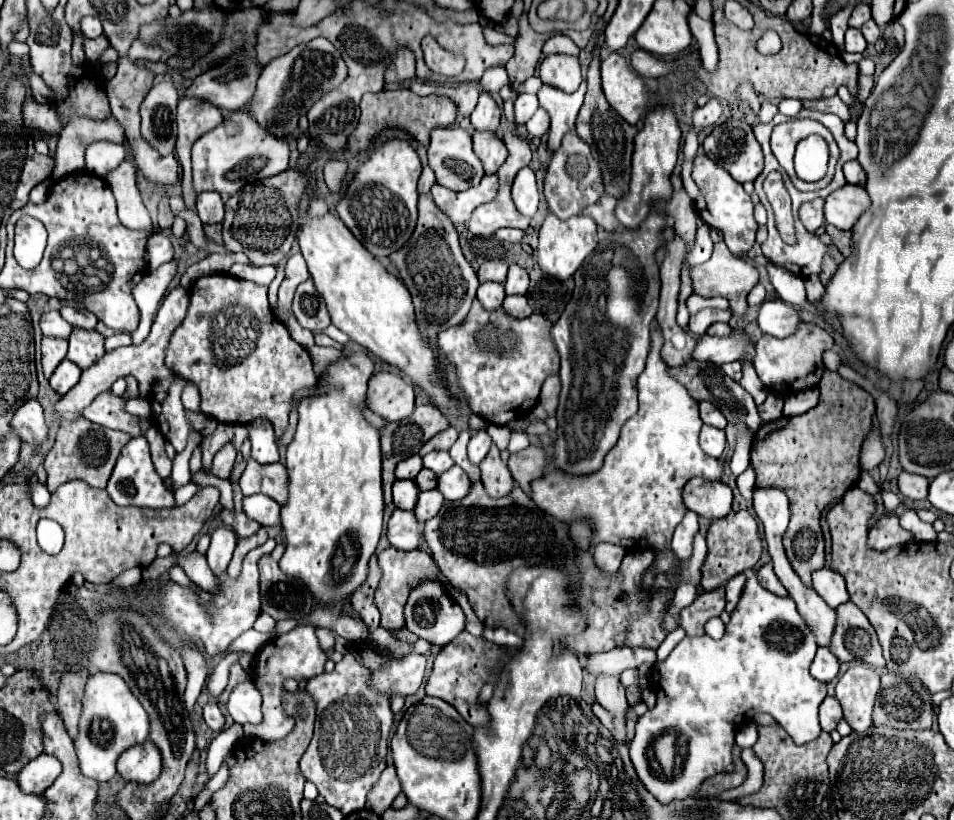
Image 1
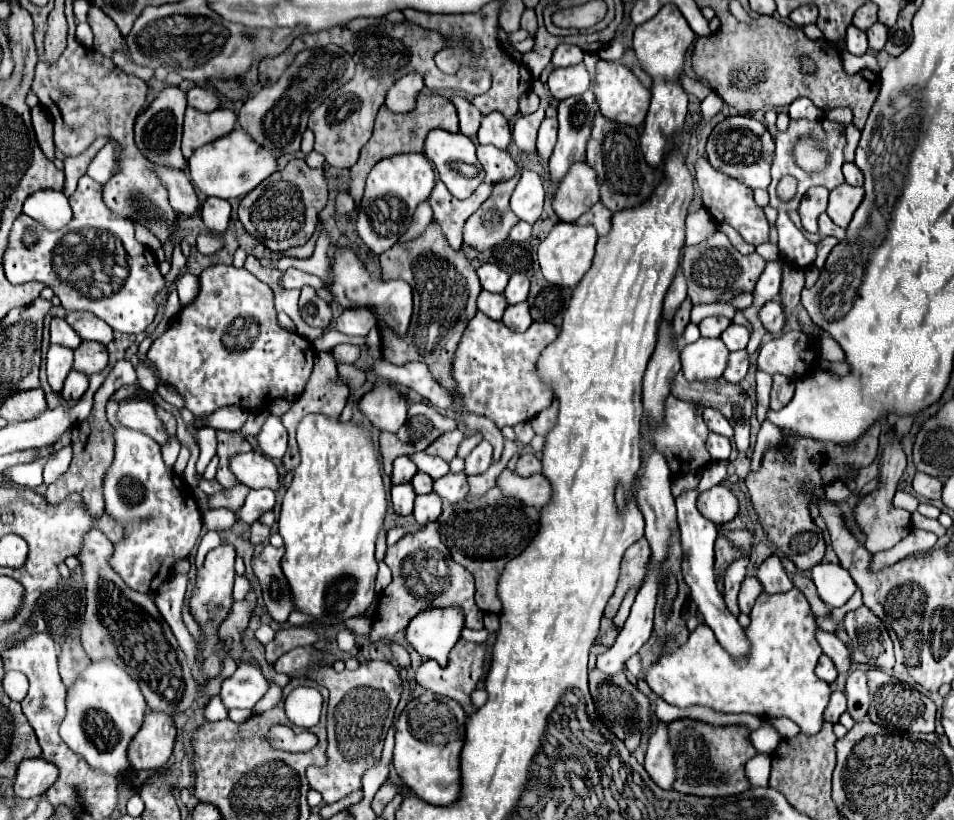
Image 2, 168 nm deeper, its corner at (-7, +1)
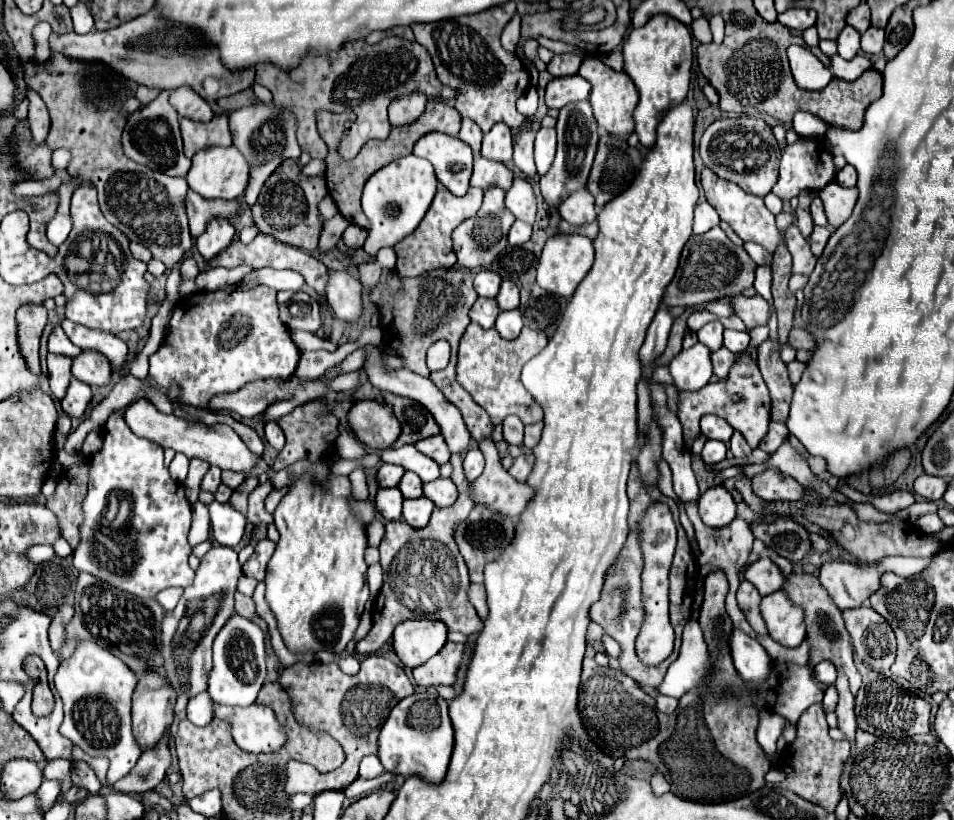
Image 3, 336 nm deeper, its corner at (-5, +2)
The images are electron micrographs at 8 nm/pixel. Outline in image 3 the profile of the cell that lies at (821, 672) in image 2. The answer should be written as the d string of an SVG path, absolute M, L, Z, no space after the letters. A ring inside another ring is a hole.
M827 660L819 662L813 670L815 670L815 678L819 682L823 682L823 684L833 684L837 680L837 668L831 662L827 662Z

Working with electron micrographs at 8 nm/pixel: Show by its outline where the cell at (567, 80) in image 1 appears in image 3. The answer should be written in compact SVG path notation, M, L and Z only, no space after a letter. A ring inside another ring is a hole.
M577 74L559 78L559 80L553 78L545 88L545 104L547 104L547 108L561 110L567 104L585 100L589 96L589 90L591 90L591 84L583 78L579 78Z

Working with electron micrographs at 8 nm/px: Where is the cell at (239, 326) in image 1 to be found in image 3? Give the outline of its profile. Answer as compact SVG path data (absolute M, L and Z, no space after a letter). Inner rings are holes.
M233 284L217 292L195 292L175 304L169 334L161 348L149 356L149 376L145 380L117 382L111 394L68 435L63 449L68 454L79 452L89 432L102 429L111 412L127 408L127 404L149 386L165 390L165 386L177 382L183 388L181 404L207 408L207 402L215 394L235 392L247 382L259 378L289 378L299 364L299 356L299 348L295 352L289 330L279 320L275 290L267 286L247 288L245 284Z

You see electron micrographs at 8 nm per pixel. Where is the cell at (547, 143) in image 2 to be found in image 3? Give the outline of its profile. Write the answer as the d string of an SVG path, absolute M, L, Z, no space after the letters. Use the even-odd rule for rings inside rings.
M541 128L537 132L537 138L535 138L535 164L537 164L539 176L545 176L549 172L553 158L555 158L555 148L557 148L555 130L553 128Z

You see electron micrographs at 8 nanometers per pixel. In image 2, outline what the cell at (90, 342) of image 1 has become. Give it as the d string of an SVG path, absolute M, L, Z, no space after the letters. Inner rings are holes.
M83 341L77 349L75 349L75 363L73 369L85 373L85 375L93 375L103 371L103 367L107 365L107 347L103 343L97 341Z

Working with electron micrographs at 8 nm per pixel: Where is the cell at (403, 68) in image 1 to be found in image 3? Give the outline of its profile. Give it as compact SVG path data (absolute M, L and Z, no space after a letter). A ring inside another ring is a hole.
M413 92L411 96L393 100L388 107L388 119L392 127L413 124L425 112L427 96Z

